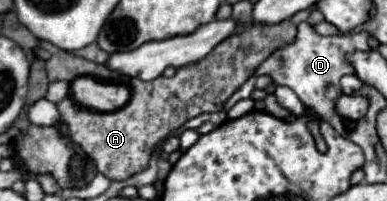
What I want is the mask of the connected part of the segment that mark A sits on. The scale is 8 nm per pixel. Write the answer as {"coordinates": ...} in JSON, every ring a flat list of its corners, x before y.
{"coordinates":[[290,20,280,24,252,24,242,34,232,34,222,40,200,62,178,68,172,78,158,76,150,82,132,78,132,102,116,112,84,110,66,98,58,104,62,122,68,124,70,140,94,160,100,174,110,180,126,180,148,166,154,146,160,144,172,130,204,112,220,112,228,96,254,74,260,62,264,62,276,48,290,44,294,36,296,26]]}

